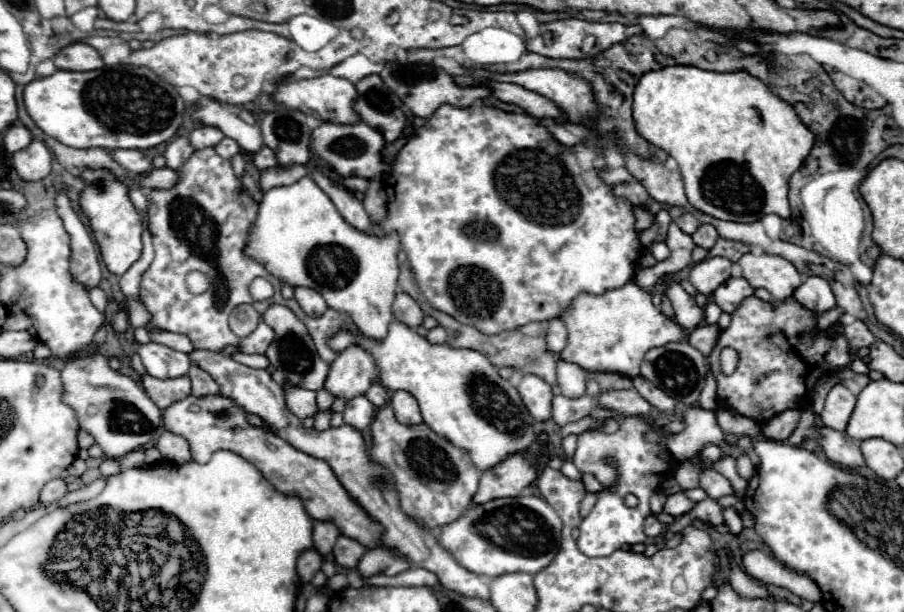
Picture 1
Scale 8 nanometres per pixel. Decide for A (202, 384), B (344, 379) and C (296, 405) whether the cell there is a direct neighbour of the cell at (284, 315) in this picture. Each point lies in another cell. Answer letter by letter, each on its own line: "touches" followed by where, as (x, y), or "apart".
A: apart
B: touches (326, 375)
C: touches (300, 386)

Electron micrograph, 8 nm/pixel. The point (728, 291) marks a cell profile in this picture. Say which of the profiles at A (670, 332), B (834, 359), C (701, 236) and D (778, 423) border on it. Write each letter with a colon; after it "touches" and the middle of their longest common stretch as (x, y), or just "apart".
A: apart
B: touches (742, 302)
C: apart
D: apart

